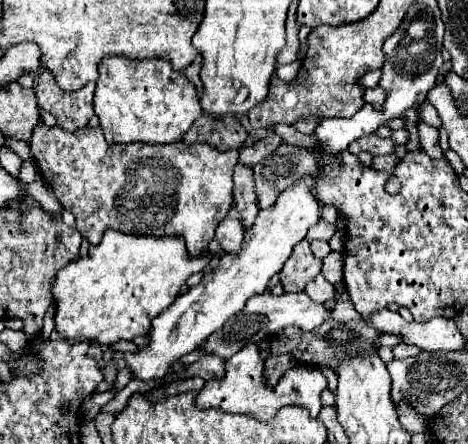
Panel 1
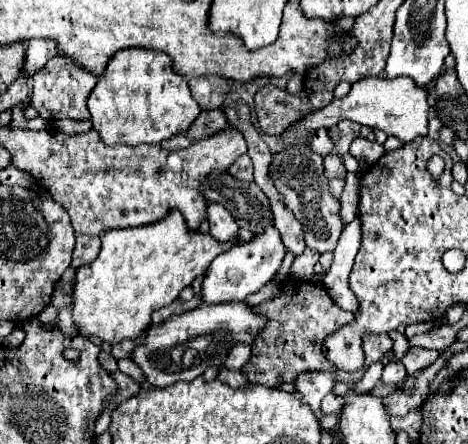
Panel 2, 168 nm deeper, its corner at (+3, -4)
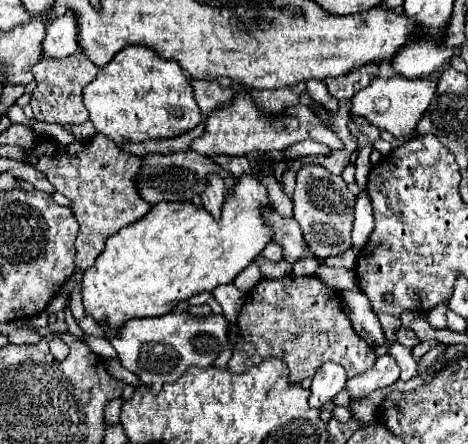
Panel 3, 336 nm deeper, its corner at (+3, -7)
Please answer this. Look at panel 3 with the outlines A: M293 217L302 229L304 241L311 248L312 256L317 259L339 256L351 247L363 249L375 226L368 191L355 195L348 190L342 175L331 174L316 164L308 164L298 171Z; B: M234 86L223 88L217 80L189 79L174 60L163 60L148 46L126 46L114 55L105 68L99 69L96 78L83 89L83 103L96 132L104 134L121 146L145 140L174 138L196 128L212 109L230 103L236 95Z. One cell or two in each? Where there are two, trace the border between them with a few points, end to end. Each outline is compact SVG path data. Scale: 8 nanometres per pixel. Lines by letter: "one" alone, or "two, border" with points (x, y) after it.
A: two, border (356, 195), (354, 218), (350, 233), (352, 246)
B: two, border (191, 79), (192, 94), (203, 117)

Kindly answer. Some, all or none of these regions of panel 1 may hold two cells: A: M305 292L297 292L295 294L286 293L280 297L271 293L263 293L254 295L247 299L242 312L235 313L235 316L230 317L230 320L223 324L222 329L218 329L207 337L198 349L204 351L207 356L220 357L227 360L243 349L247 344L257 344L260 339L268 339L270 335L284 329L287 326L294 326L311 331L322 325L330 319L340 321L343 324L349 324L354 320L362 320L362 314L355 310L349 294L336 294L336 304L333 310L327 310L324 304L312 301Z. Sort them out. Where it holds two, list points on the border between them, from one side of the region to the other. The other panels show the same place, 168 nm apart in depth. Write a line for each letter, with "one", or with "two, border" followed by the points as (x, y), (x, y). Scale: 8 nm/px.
A: one

